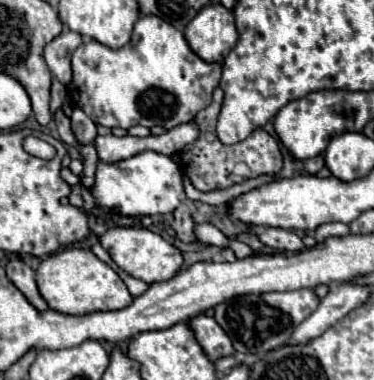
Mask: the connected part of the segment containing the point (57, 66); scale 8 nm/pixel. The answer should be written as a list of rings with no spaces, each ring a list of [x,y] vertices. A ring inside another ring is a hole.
[[[64,29],[56,39],[52,39],[44,47],[44,59],[52,71],[52,75],[62,83],[70,85],[72,81],[72,69],[70,69],[70,57],[74,49],[82,43],[82,35],[74,33],[70,29]]]

